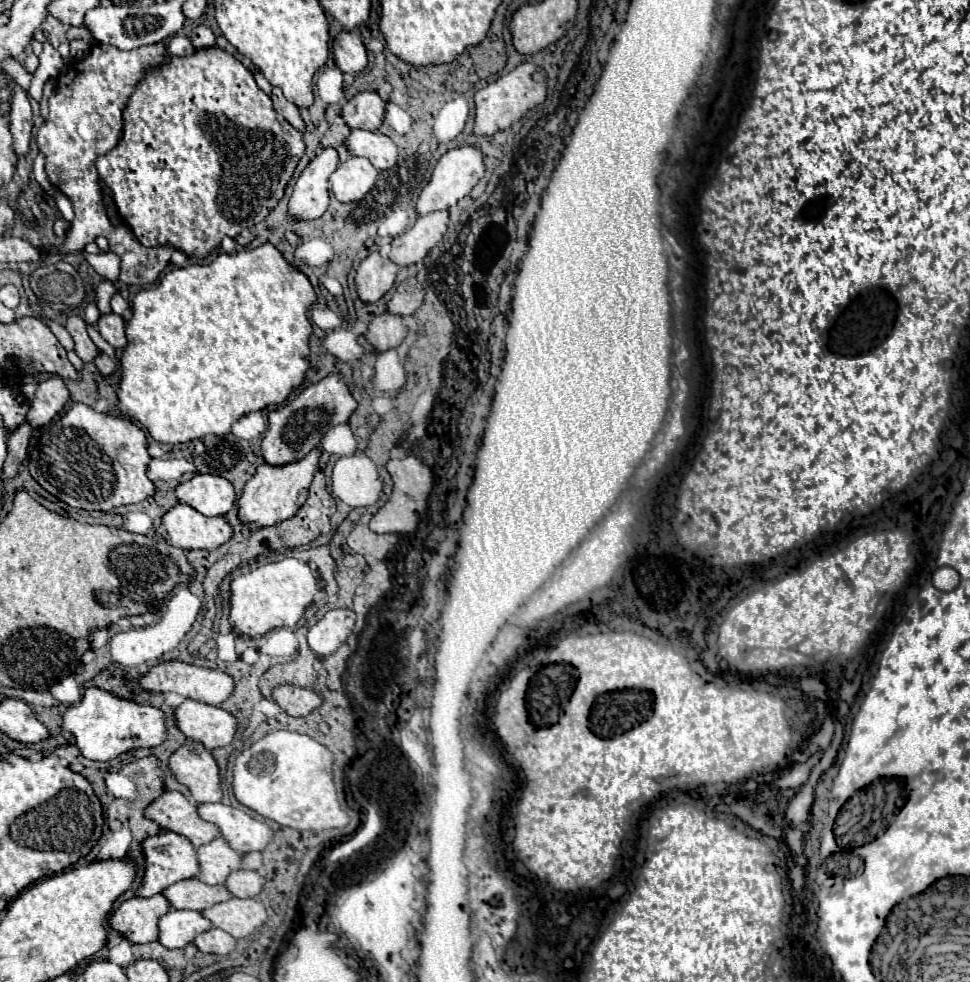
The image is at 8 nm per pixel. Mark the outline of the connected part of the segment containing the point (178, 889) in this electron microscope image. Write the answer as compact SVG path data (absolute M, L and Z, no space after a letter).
M188 878L172 884L170 888L164 890L164 896L170 900L172 908L198 910L198 912L232 898L232 894L224 884L210 886L210 884L202 884L198 878Z

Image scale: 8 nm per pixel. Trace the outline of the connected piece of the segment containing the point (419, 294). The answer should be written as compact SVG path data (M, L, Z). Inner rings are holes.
M408 278L398 284L392 300L388 302L388 312L410 316L414 314L424 300L424 288L416 278Z

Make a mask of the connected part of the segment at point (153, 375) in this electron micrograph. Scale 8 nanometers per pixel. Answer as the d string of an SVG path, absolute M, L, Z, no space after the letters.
M262 244L258 248L246 248L234 254L224 254L220 252L212 262L200 262L192 264L186 268L172 268L166 272L156 286L142 290L134 296L132 302L132 318L126 324L126 338L128 346L122 352L122 380L118 384L118 412L128 414L130 418L138 420L154 440L164 442L164 444L180 444L180 442L190 442L196 438L204 438L208 434L224 436L230 434L230 426L240 420L244 414L254 412L254 410L264 410L268 406L280 406L284 400L288 400L290 392L298 388L310 370L310 350L308 350L308 338L312 334L312 324L308 320L308 312L312 304L318 302L318 296L308 280L306 274L296 270L284 254L272 246L272 244Z

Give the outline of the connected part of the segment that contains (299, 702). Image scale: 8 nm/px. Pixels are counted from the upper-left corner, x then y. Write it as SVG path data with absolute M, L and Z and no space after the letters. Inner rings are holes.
M282 684L274 688L274 700L290 716L308 716L322 704L322 696L310 688Z

